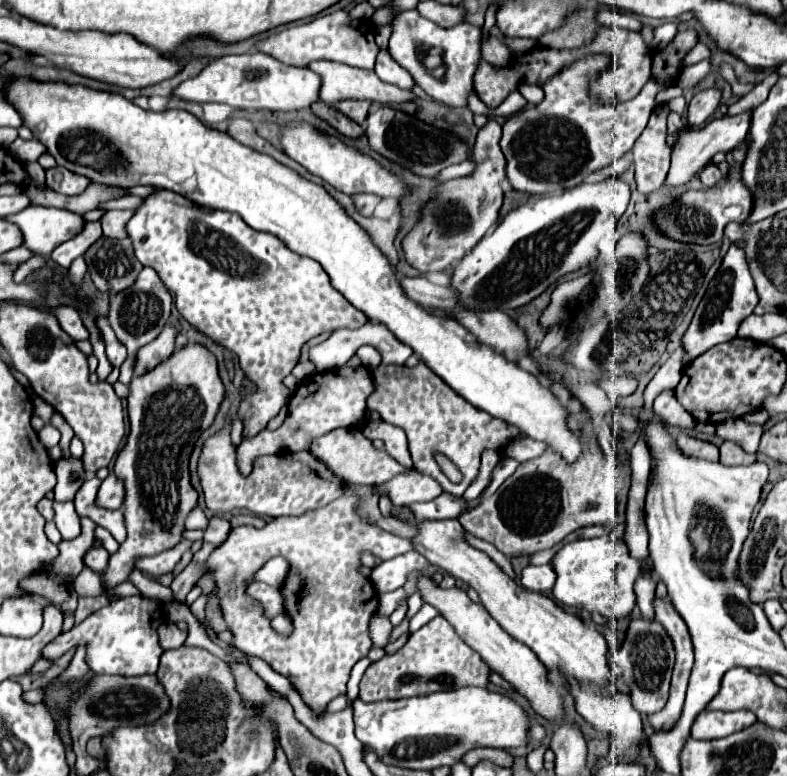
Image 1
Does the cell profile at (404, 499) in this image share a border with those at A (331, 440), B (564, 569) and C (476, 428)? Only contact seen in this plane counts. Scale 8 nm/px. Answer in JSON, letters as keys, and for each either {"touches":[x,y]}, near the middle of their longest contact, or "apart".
{"A":{"touches":[391,478]},"B":"apart","C":{"touches":[430,476]}}

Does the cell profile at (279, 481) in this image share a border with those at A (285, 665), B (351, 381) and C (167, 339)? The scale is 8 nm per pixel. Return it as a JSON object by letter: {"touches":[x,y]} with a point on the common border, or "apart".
{"A":{"touches":[307,510]},"B":{"touches":[258,457]},"C":"apart"}

